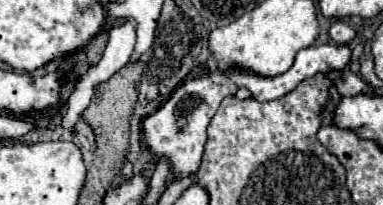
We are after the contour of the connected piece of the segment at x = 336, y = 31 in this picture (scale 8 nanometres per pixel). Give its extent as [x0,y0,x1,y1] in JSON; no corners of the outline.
[330,20,356,44]

